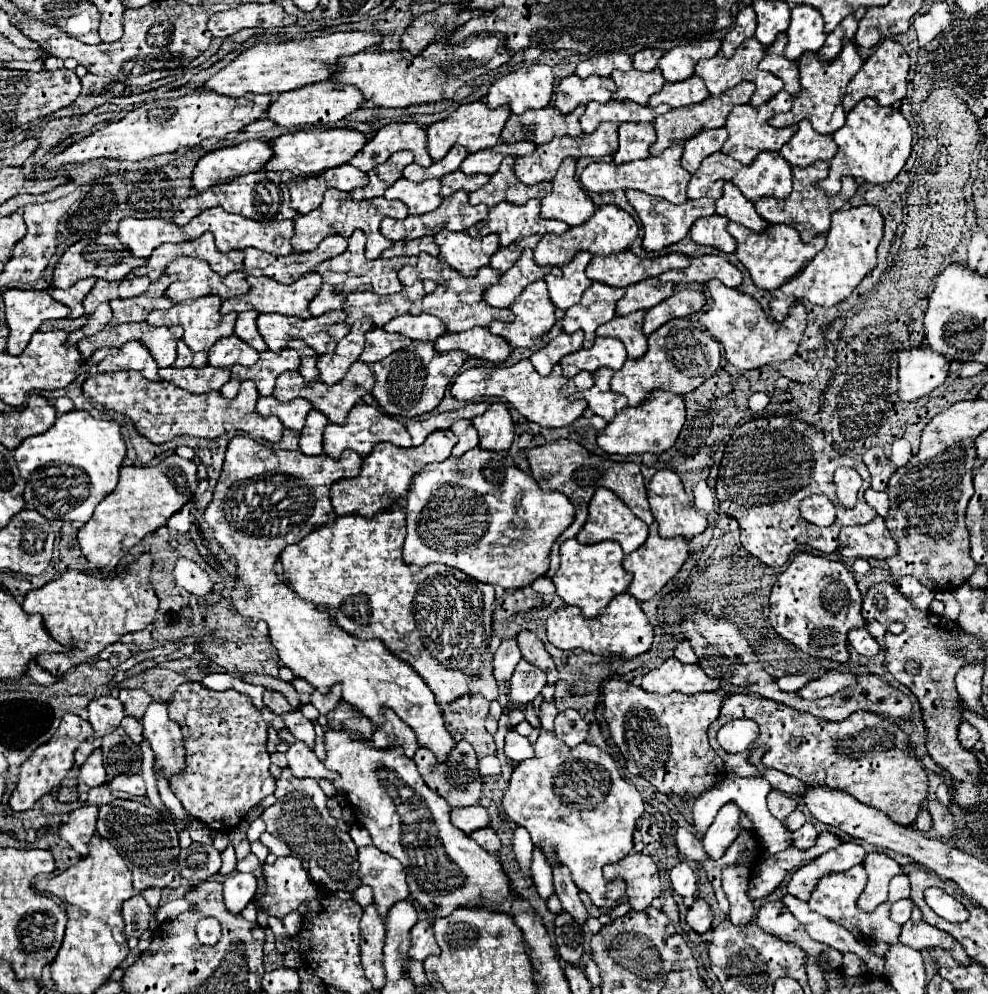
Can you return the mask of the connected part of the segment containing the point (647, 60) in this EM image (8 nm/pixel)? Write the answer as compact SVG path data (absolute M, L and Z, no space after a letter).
M640 50L634 54L634 68L636 70L654 70L658 66L658 60L662 58L662 50Z

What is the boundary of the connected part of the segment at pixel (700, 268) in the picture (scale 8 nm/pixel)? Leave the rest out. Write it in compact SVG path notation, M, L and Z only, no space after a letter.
M698 256L692 258L690 266L684 270L670 270L658 276L660 282L674 282L674 284L692 284L692 282L700 282L706 284L708 280L716 278L722 284L726 284L728 288L738 288L742 284L742 272L732 266L724 256Z

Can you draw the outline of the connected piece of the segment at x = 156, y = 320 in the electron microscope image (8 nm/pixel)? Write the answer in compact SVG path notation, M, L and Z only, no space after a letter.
M204 296L204 298L180 302L180 304L176 304L170 310L150 312L146 320L150 324L154 324L154 326L172 326L172 324L182 326L184 328L184 336L182 338L184 338L186 346L190 350L194 350L194 352L202 352L202 350L208 350L218 338L234 334L234 322L236 322L238 314L234 314L234 312L220 314L220 306L222 306L222 300L218 296Z

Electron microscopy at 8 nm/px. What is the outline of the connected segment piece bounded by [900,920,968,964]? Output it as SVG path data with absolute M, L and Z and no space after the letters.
M908 920L902 926L900 942L906 944L906 946L912 946L916 950L942 946L942 948L950 950L952 956L956 956L962 964L968 964L968 956L966 956L964 948L952 936L948 936L946 932L942 932L938 928L930 928L926 922L912 922L912 920Z

